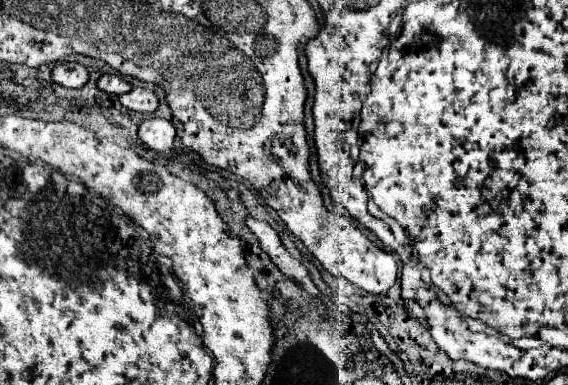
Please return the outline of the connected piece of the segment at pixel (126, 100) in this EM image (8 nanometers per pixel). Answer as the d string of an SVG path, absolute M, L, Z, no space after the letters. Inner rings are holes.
M132 88L130 92L120 96L120 104L128 110L142 112L142 114L152 114L158 108L158 98L152 90L146 88Z

